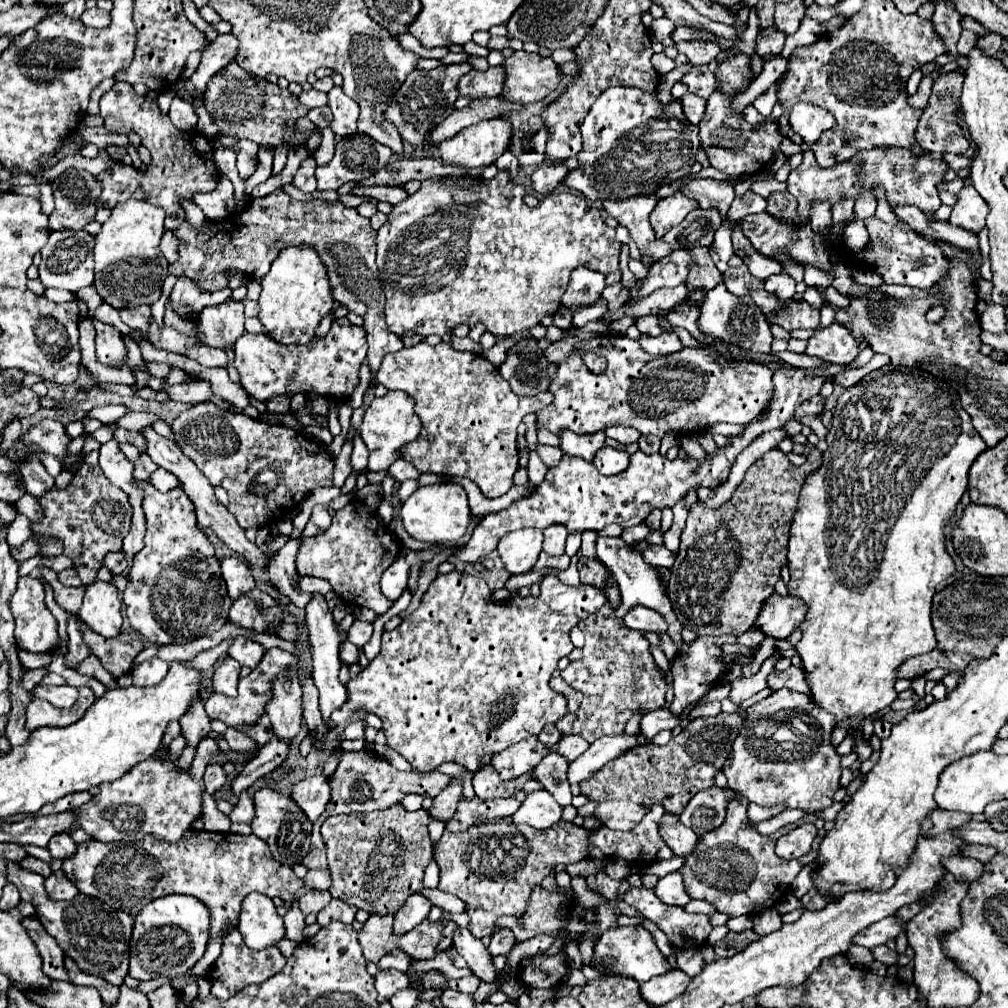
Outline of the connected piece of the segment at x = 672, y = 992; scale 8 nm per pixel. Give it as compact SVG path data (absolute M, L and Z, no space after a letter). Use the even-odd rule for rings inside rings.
M677 967L677 969L671 969L663 975L657 975L657 977L651 977L649 981L645 981L641 985L641 995L651 1005L663 1005L663 1003L675 999L677 995L681 995L689 987L689 983L691 983L691 977Z

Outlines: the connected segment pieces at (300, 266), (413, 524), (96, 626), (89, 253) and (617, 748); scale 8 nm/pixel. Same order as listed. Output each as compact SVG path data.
M287 247L273 261L271 271L261 281L261 297L259 297L259 319L267 327L269 335L281 343L309 343L315 337L315 329L319 321L333 309L333 293L329 285L327 267L317 255L315 247Z
M435 483L427 487L419 487L403 505L399 511L403 519L405 531L419 541L427 543L449 543L463 537L467 523L469 523L469 505L467 505L467 493L457 483Z
M95 581L85 587L81 619L99 635L115 637L121 633L121 601L115 585Z
M53 231L41 251L39 279L45 287L77 291L93 283L93 245L95 239L87 231Z
M605 735L597 739L583 755L569 763L567 779L571 785L577 785L585 779L591 779L597 771L601 771L609 761L617 759L623 751L645 743L643 735Z

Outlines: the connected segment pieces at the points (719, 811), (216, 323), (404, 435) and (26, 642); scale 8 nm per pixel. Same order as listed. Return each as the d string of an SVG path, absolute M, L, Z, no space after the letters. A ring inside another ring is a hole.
M709 787L705 791L699 791L683 809L681 823L689 829L693 829L697 835L705 835L713 829L717 829L727 815L727 805L735 797L735 791L721 789L721 787Z
M227 299L225 303L205 307L197 321L197 339L209 347L225 349L229 343L237 341L237 335L243 335L245 327L243 303L237 299Z
M389 391L385 397L375 397L373 403L367 407L363 425L361 425L361 437L369 449L369 471L385 471L395 461L395 453L401 445L413 441L419 437L421 421L415 413L415 399L405 391Z
M21 577L13 597L9 599L11 613L15 617L15 641L21 649L29 652L51 653L57 649L59 635L57 635L57 619L45 605L45 591L37 579Z

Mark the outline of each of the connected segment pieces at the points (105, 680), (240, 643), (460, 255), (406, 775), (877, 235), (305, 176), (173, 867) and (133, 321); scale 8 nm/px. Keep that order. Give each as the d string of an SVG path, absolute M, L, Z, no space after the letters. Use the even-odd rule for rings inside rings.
M89 655L87 659L83 659L83 661L75 667L75 671L81 673L81 675L87 675L87 677L95 677L95 679L101 681L107 689L115 689L115 687L117 687L115 679L107 673L107 669L101 667L99 657L95 657L95 655Z
M235 639L235 643L229 647L229 655L239 661L241 665L249 667L249 669L257 669L259 663L261 663L261 657L265 653L265 647L259 645L257 641L253 639Z
M499 171L499 177L493 177L487 181L487 187L483 187L483 191L463 191L459 187L455 187L455 179L447 179L447 183L435 183L435 181L423 181L421 189L413 195L409 195L405 201L397 203L393 207L393 211L387 215L387 223L379 229L377 235L377 263L381 263L381 273L383 273L383 289L387 295L387 305L385 305L385 321L389 325L391 333L397 333L399 337L407 331L415 331L423 337L427 335L447 335L451 333L453 327L457 327L459 323L465 323L469 327L483 323L487 327L489 333L493 333L495 337L511 337L515 333L523 333L535 325L541 323L543 317L553 315L559 307L561 307L561 295L567 289L569 283L569 275L575 267L585 265L591 269L597 269L599 273L611 273L619 269L619 253L621 253L621 243L617 243L615 239L615 229L611 229L599 209L595 209L595 205L587 203L587 199L577 197L569 191L559 191L559 193L551 193L545 199L541 199L541 203L537 207L527 207L523 201L523 187L513 183L509 179L509 171Z
M341 747L331 749L331 755L339 755L339 765L337 771L331 779L331 801L327 803L325 813L313 823L313 833L311 833L311 851L307 853L307 857L303 859L303 865L307 869L327 869L327 859L325 859L325 847L323 841L319 837L319 829L321 823L329 817L329 815L339 815L339 813L369 813L369 811L385 811L391 805L399 803L407 793L419 793L423 797L431 795L439 795L451 780L447 774L433 771L431 773L415 773L415 771L399 771L389 763L379 759L377 755L371 755L369 751L359 751L359 753L351 753L345 751Z
M877 217L867 219L869 229L869 251L861 251L859 259L863 263L869 263L877 269L877 273L883 277L885 283L899 283L899 285L911 285L919 289L931 289L939 283L943 283L951 269L951 259L943 255L943 251L919 237L907 223L903 225L889 225L879 221Z
M309 157L301 163L299 171L293 177L293 185L297 189L301 189L303 193L313 193L317 189L317 181L315 181L315 161L311 161Z
M189 829L179 841L173 843L153 835L145 835L133 843L103 843L89 839L89 843L77 845L75 855L67 857L61 869L81 893L103 899L103 903L109 907L127 911L131 915L137 915L149 899L159 899L171 893L193 895L211 913L209 941L225 937L237 927L241 901L247 893L259 891L267 897L279 897L291 903L295 893L303 889L303 879L299 879L289 865L275 861L267 843L263 843L253 833L245 837ZM133 879L145 881L139 883Z
M149 305L147 307L133 307L133 309L121 309L121 319L127 323L131 329L141 331L147 337L147 321L149 321Z

